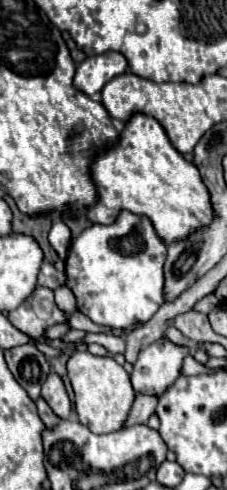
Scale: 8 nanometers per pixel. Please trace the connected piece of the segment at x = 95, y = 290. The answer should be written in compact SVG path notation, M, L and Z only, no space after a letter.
M121 211L113 225L99 225L85 229L69 247L69 255L65 261L67 287L77 297L77 309L85 313L93 323L103 327L131 327L139 321L149 321L157 309L163 305L163 263L165 263L167 247L157 237L151 221L147 217L133 215L129 211Z

